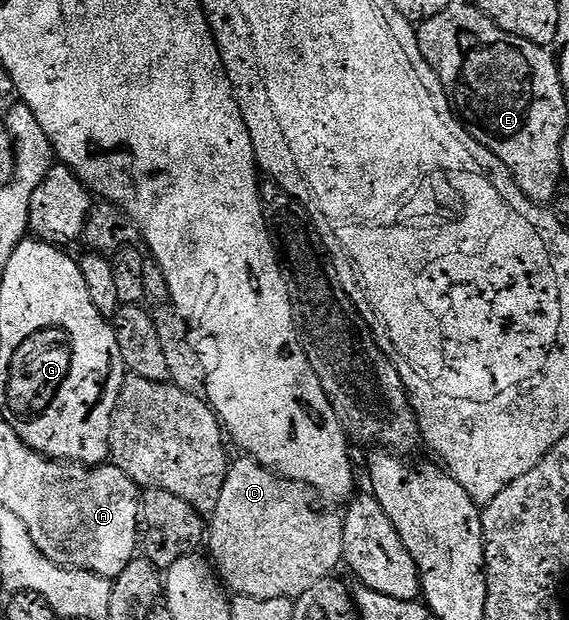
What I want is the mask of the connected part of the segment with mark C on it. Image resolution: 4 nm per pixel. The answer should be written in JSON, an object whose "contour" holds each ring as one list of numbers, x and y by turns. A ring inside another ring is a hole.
{"contour":[[241,456,241,459,234,461,229,467,229,474,225,477,223,490,217,501,217,507,213,509,211,521,207,526,207,541,209,540,209,550,213,553,212,565,215,567,220,581,234,595,242,598,254,598,255,600,275,600,276,598,299,599,304,596,315,584,319,584,327,577,334,573,333,570,338,565,342,565,345,553,343,552,343,528,345,527,342,515,336,514,333,510,325,510,326,503,323,501,321,494,306,482,297,481,291,478,282,477,280,474,269,470,268,467,262,466,251,456]]}

